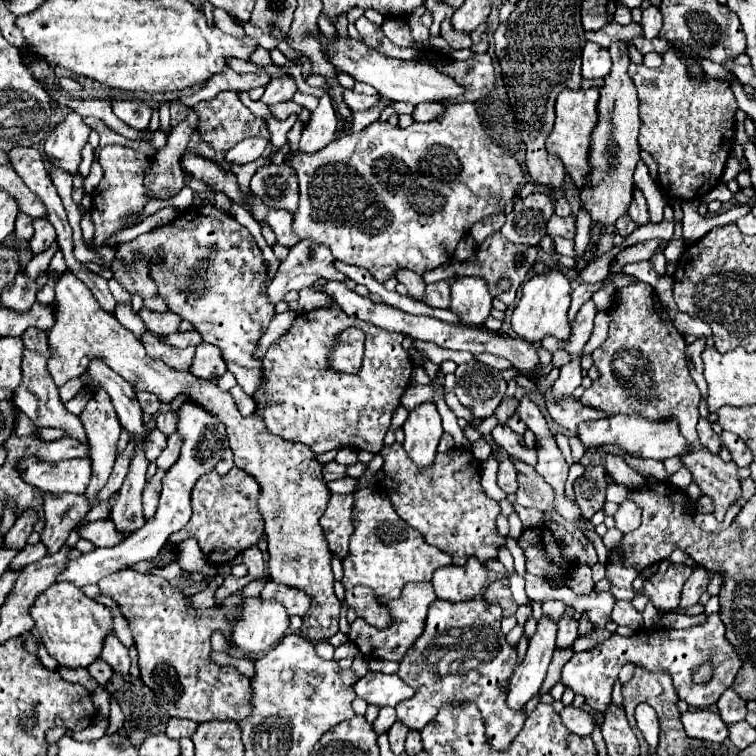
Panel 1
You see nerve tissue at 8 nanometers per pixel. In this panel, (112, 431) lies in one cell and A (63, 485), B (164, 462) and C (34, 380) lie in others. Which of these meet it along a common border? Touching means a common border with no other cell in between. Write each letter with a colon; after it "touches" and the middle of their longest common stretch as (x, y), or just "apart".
A: touches (91, 474)
B: apart
C: touches (84, 428)

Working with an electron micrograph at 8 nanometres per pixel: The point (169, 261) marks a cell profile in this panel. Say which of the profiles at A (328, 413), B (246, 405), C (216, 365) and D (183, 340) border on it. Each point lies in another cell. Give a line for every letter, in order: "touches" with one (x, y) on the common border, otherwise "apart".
A: touches (260, 379)
B: touches (243, 390)
C: touches (221, 351)
D: touches (199, 334)

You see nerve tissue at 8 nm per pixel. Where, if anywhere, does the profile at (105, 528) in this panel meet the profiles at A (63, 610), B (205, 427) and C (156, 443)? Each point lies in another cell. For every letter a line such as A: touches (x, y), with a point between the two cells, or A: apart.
A: apart
B: touches (114, 545)
C: apart

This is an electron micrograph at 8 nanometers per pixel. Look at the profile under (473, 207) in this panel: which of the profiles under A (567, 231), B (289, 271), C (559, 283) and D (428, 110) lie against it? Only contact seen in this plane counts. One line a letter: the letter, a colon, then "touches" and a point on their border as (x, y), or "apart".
A: apart
B: touches (319, 244)
C: apart
D: touches (432, 119)

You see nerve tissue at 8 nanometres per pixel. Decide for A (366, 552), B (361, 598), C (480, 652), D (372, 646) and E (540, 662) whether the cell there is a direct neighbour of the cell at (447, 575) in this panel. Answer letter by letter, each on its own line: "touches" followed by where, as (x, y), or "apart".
A: touches (437, 568)
B: apart
C: touches (457, 602)
D: touches (433, 590)
E: apart

